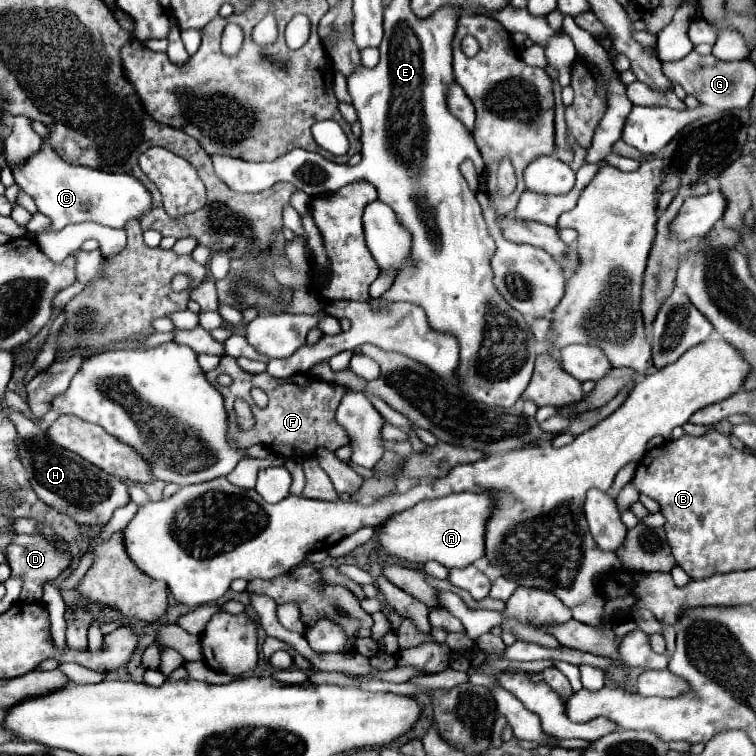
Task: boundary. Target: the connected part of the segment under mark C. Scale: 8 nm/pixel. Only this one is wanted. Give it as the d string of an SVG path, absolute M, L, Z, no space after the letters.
M42 146L42 150L28 160L28 164L14 168L16 184L34 198L38 212L50 218L52 230L62 230L66 224L76 222L98 222L110 228L124 228L130 218L142 218L148 212L152 198L140 180L126 174L110 174L104 170L94 170L86 166L72 166L50 148Z

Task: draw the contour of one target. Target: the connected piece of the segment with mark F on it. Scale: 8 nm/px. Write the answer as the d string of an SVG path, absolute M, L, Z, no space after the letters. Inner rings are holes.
M222 356L220 364L214 370L204 372L204 376L224 396L224 408L228 412L228 442L234 448L238 448L238 438L240 438L240 448L248 448L252 444L270 444L268 448L272 448L272 452L276 452L276 454L282 454L282 458L302 458L302 456L312 456L318 448L326 448L326 450L334 452L340 446L346 446L350 442L348 434L344 432L344 428L340 428L340 424L334 418L336 408L338 408L344 392L348 390L342 384L322 382L310 374L294 374L284 380L270 378L266 372L254 376L254 374L248 374L242 368L238 368L236 358L232 358L232 356ZM218 374L228 374L232 378L232 384L228 388L224 388L220 384L216 386ZM252 388L262 388L268 394L270 400L268 400L266 408L258 408L254 404L254 400L250 396ZM236 398L242 398L244 402L248 402L248 406L252 408L252 414L256 418L256 426L248 432L242 432L236 424L236 416L232 410L232 404Z

